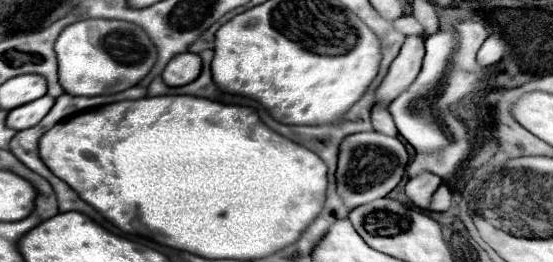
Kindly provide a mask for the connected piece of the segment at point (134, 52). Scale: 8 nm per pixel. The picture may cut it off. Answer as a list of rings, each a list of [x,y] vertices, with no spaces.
[[[85,19],[67,25],[55,41],[59,83],[69,95],[111,95],[137,85],[155,65],[157,51],[147,33],[127,21]]]

